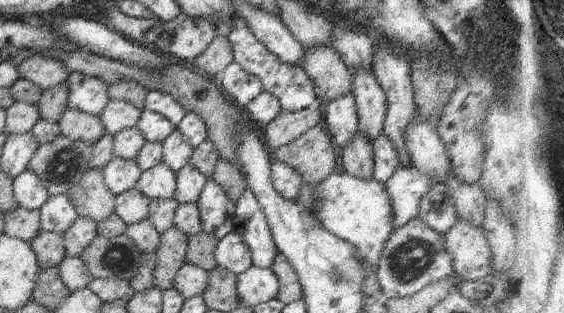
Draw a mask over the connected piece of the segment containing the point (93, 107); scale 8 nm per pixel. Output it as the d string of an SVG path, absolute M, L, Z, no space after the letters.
M71 72L65 83L68 88L68 108L75 108L99 117L110 101L107 84L99 78Z

